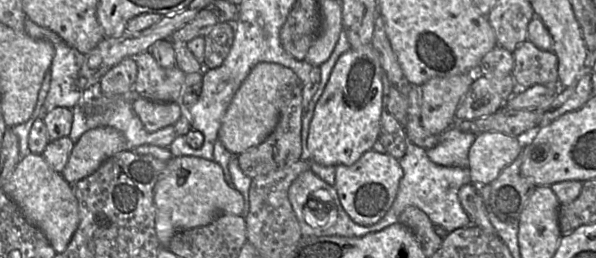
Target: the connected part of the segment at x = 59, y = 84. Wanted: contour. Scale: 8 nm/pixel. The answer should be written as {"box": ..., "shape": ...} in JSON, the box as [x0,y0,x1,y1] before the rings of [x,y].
{"box":[25,20,84,113],"shape":[[[25,20],[25,32],[34,39],[49,41],[55,54],[50,66],[50,89],[44,101],[44,113],[56,107],[72,109],[80,100],[83,91],[76,86],[76,79],[84,62],[84,55],[69,46],[56,33]]]}

